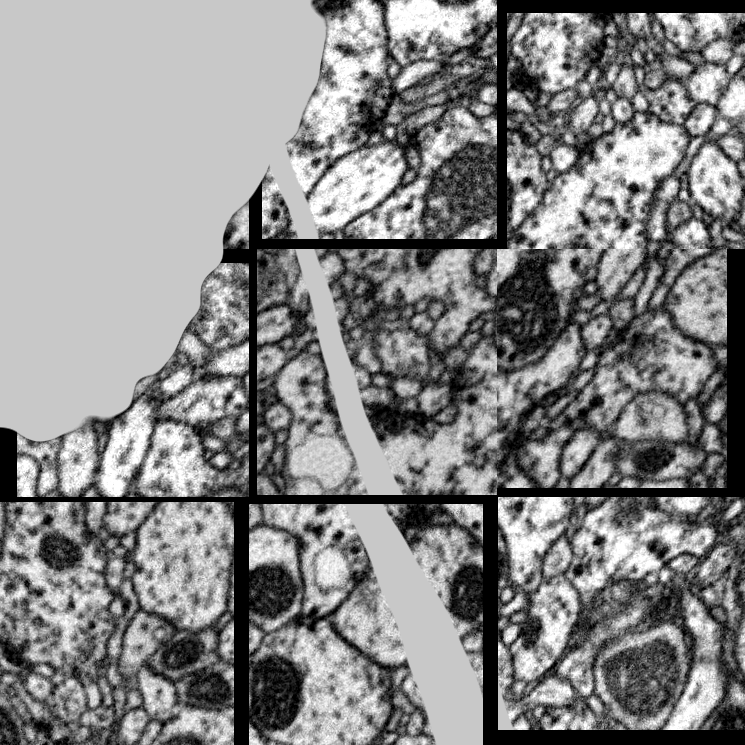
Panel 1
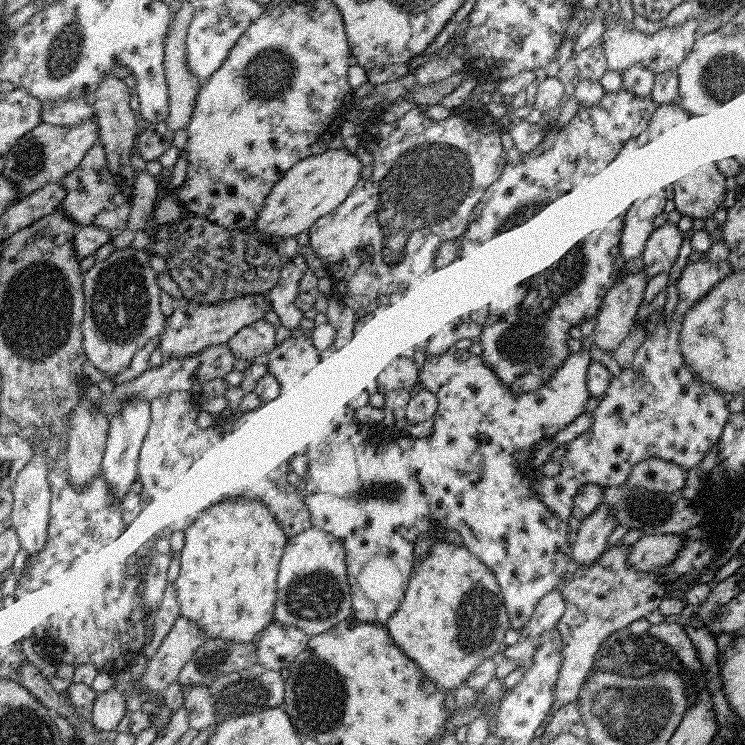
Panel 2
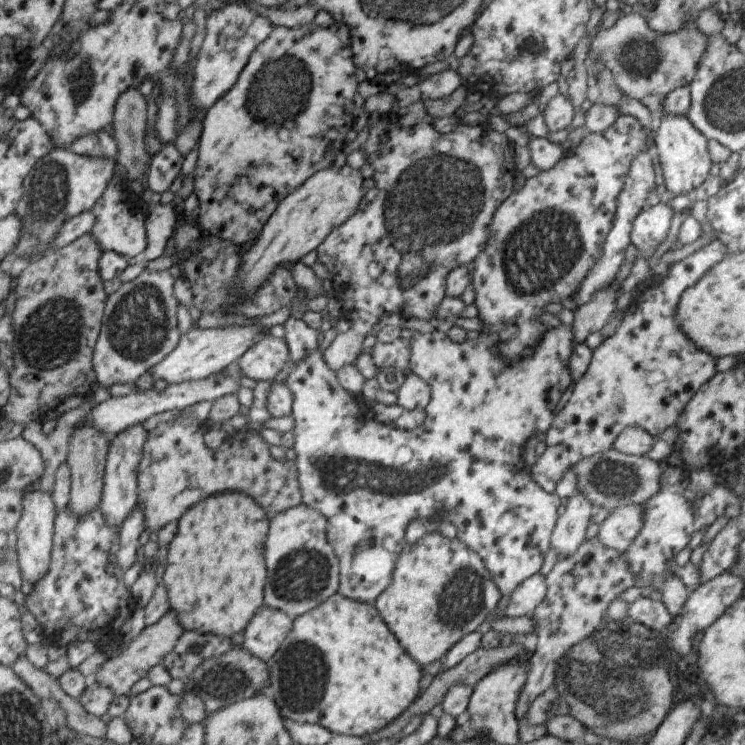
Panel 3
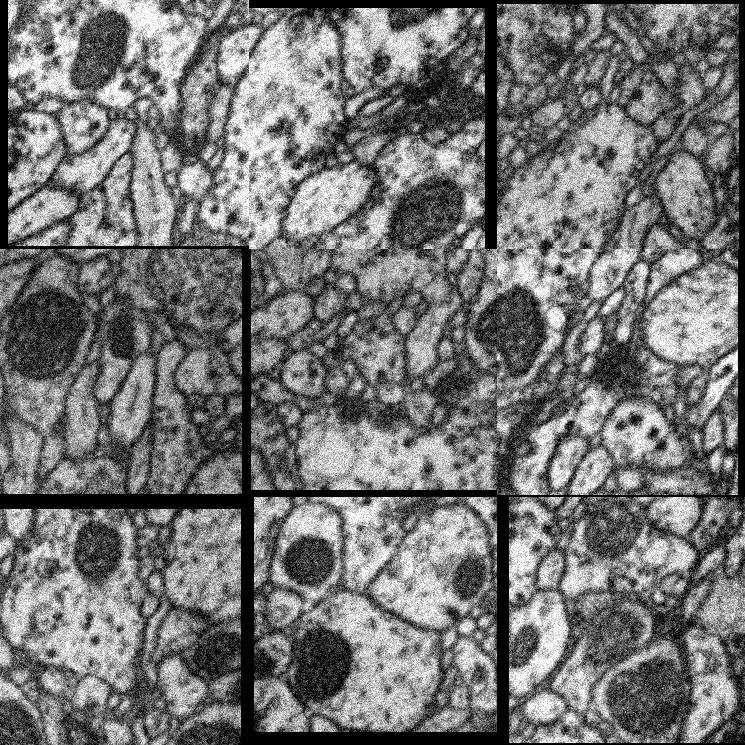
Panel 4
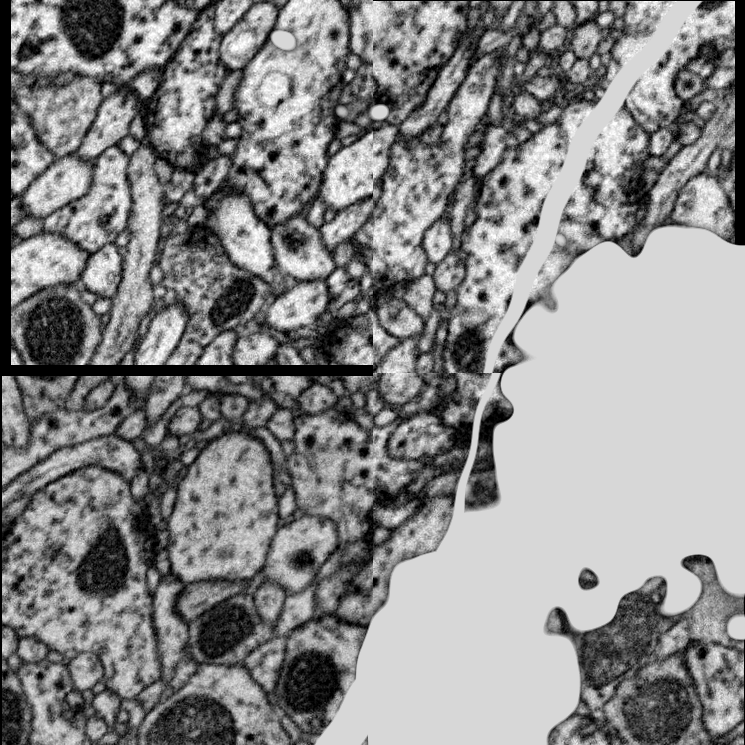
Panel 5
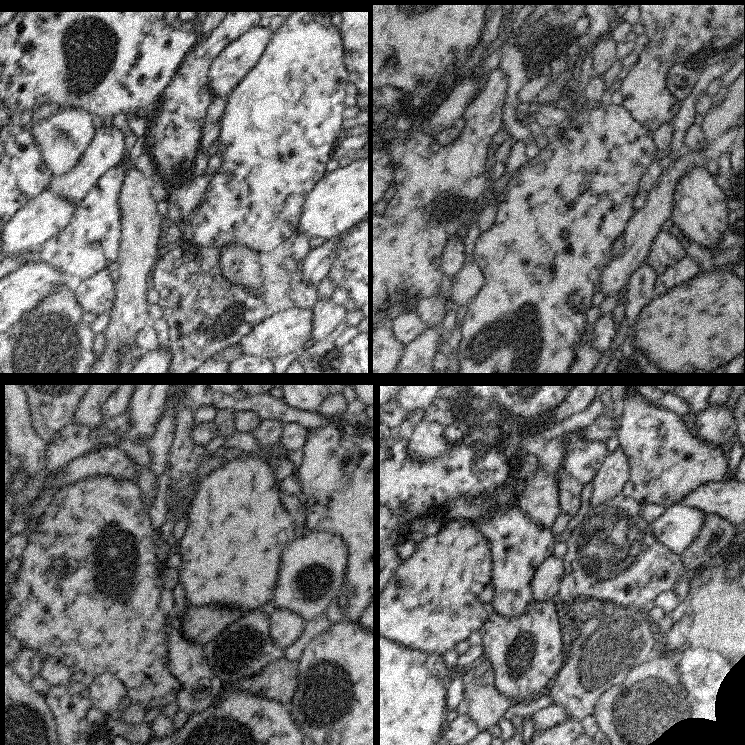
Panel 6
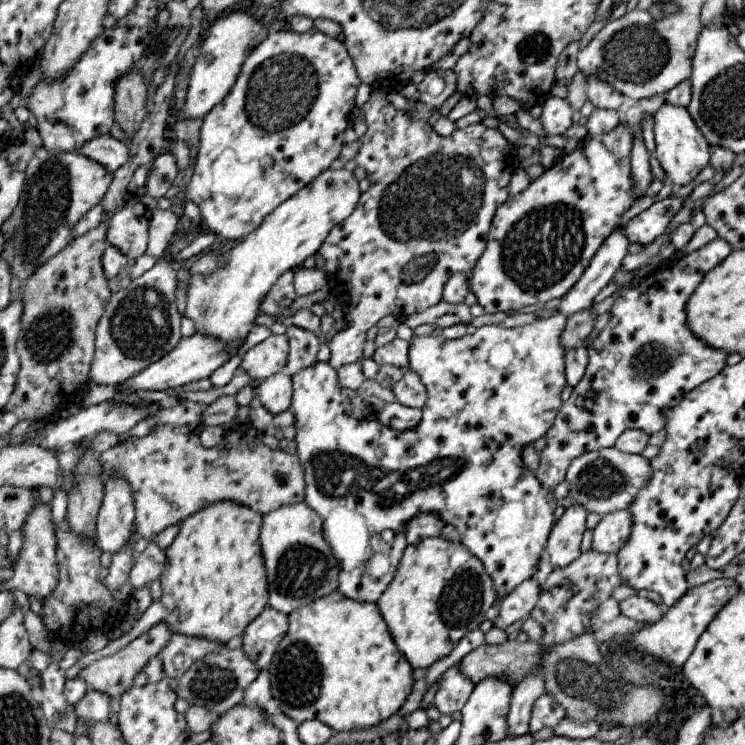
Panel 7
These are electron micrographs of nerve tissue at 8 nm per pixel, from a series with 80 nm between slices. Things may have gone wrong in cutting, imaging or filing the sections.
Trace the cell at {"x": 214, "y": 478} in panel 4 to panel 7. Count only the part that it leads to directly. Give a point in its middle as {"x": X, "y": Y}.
{"x": 215, "y": 586}

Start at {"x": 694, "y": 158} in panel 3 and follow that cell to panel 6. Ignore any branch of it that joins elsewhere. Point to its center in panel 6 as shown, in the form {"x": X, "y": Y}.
{"x": 699, "y": 210}

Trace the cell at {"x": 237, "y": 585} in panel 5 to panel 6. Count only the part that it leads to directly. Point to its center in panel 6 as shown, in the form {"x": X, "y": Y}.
{"x": 204, "y": 624}

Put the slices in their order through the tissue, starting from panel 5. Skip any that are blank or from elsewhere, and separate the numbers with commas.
5, 6, 4, 1, 2, 3, 7

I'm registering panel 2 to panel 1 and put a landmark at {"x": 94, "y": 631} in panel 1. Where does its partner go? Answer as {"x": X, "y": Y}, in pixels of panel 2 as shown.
{"x": 135, "y": 634}

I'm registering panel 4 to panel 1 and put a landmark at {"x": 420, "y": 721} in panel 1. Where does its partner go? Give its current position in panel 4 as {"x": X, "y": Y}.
{"x": 467, "y": 691}

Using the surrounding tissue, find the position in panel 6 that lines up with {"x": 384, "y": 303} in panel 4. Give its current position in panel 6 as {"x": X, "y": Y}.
{"x": 380, "y": 314}

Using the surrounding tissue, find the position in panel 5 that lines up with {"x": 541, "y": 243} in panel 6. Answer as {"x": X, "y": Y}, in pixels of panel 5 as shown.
{"x": 525, "y": 235}

